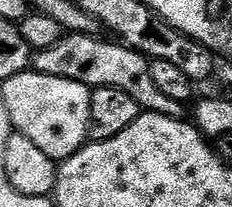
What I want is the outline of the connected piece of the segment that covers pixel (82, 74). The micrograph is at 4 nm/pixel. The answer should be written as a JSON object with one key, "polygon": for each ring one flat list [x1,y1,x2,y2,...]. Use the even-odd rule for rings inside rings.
{"polygon":[[65,33,62,34,59,45,51,45,51,49,36,52,32,56,31,63,39,73,51,77,63,77,67,81,79,81,91,89,95,87,123,89,123,93,135,97,135,101,145,111,154,111,172,119,186,118,186,104,171,101,171,97,165,96,155,85,154,79,151,78,150,60,120,41,110,41,108,38,95,35]]}

